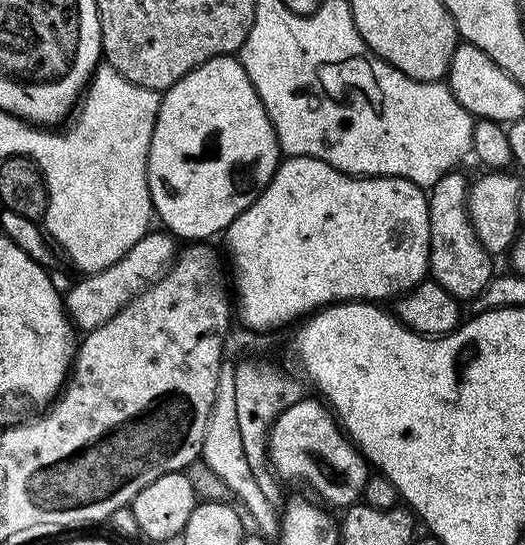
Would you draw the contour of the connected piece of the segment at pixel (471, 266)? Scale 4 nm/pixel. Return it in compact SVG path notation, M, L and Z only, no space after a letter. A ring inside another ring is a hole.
M454 170L447 173L443 178L439 178L439 182L435 182L427 192L429 197L429 272L432 280L439 282L443 290L450 292L459 301L468 302L474 300L483 290L483 286L487 286L487 282L493 279L495 269L493 269L494 257L480 244L472 226L472 218L469 216L471 180L460 172Z

